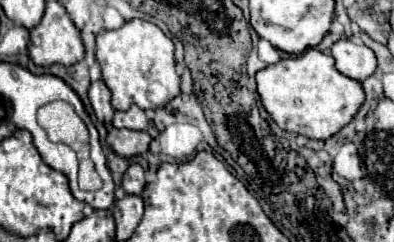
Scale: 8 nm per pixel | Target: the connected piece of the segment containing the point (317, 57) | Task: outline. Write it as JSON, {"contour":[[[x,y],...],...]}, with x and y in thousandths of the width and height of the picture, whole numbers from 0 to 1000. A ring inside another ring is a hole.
{"contour":[[[802,198],[756,231],[711,248],[650,306],[660,421],[685,488],[726,545],[772,554],[792,579],[827,579],[858,554],[924,430],[914,339],[863,306],[848,281],[848,240]]]}

